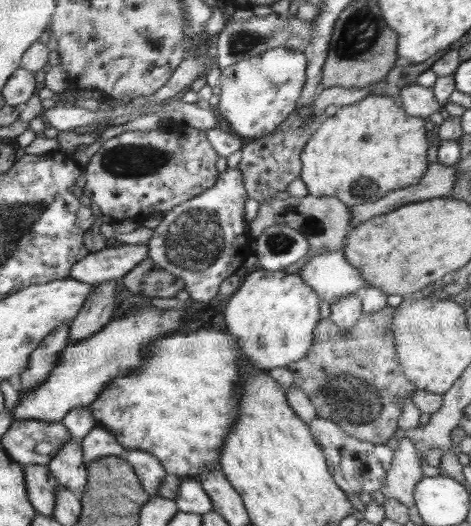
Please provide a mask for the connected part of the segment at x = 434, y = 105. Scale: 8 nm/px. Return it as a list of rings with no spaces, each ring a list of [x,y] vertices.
[[[416,82],[402,88],[398,96],[405,104],[405,111],[413,117],[427,118],[434,113],[440,113],[445,102],[435,100],[432,88],[424,88]]]

